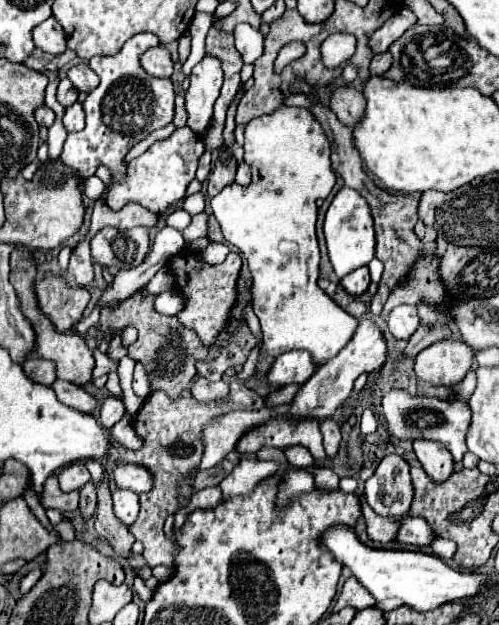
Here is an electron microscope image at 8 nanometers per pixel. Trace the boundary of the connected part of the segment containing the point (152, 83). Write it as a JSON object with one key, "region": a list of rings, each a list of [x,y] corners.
{"region":[[[139,33],[131,37],[117,55],[89,59],[89,67],[101,77],[101,83],[83,101],[83,109],[87,113],[85,129],[79,133],[69,133],[61,153],[61,161],[71,165],[81,177],[93,175],[97,165],[103,163],[113,175],[113,185],[123,181],[127,173],[127,149],[145,139],[151,131],[161,129],[173,121],[175,93],[171,79],[147,75],[139,63],[141,53],[155,45],[159,45],[159,41],[153,33]]]}

